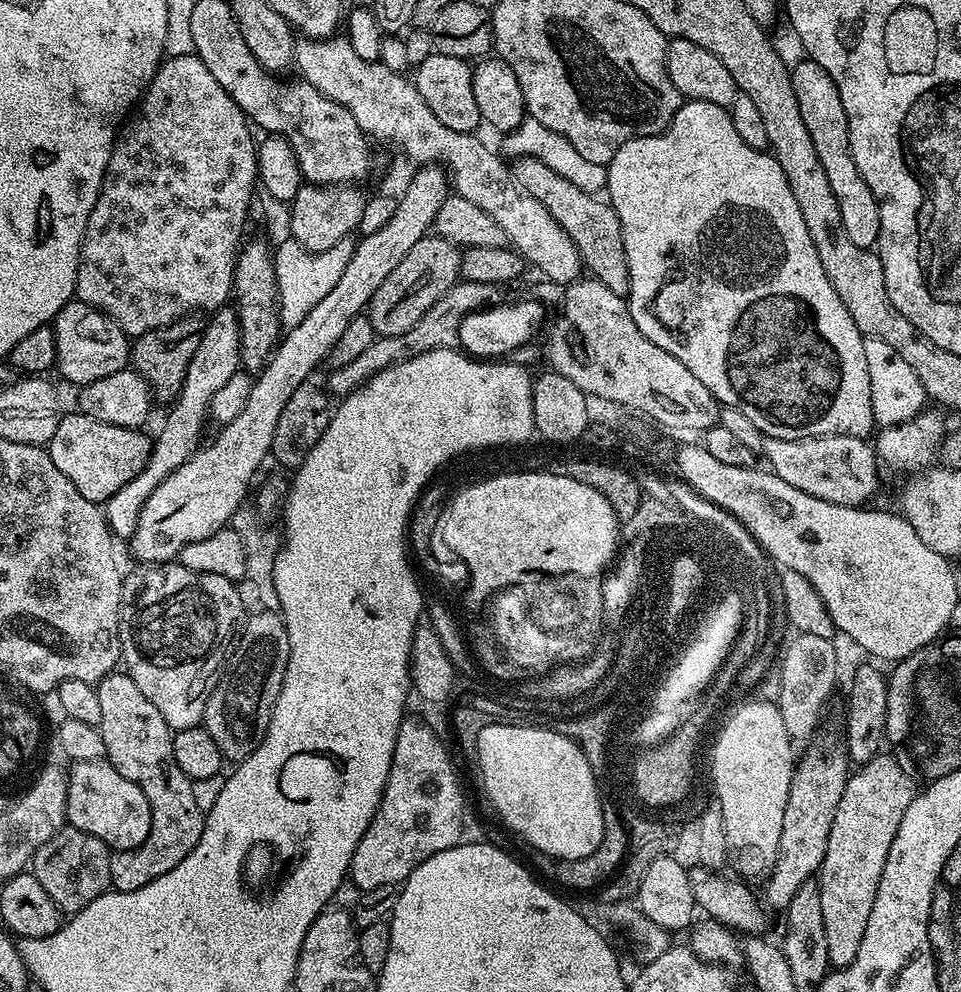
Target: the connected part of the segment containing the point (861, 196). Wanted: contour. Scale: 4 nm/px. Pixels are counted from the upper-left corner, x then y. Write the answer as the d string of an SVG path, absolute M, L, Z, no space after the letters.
M801 58L796 65L791 65L790 71L794 94L798 98L798 110L802 110L802 122L806 122L806 131L814 141L814 150L818 150L818 162L822 162L830 190L834 190L838 211L842 214L842 226L854 246L875 249L880 238L880 207L852 157L850 130L846 106L842 106L842 94L838 94L834 78L830 78L830 74L826 74L818 62Z

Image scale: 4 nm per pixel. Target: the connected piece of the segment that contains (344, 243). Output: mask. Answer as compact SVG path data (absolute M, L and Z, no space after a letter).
M351 239L339 240L328 250L321 252L307 252L301 244L287 242L274 252L274 263L276 265L276 298L280 306L280 323L291 326L302 322L330 290L334 290L334 282L342 278L342 270L346 270L346 262L350 262L352 249L354 247Z

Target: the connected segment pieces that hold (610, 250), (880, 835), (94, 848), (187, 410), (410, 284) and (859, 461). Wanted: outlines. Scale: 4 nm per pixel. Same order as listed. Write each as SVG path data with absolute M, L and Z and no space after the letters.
M522 156L513 159L510 164L512 179L528 195L542 206L570 234L570 240L580 254L581 263L590 271L591 279L602 282L606 290L613 294L627 297L630 290L630 266L626 258L626 246L622 238L622 222L618 222L618 214L612 209L607 199L591 192L578 190L572 182L566 182L560 174L554 174L544 162L538 162L533 156Z
M887 754L875 756L868 764L859 765L848 777L846 790L842 790L842 798L838 802L838 810L830 826L830 842L826 842L826 858L822 858L822 866L818 873L822 922L826 926L828 963L833 969L839 970L850 966L850 962L858 958L858 946L862 946L862 938L866 935L866 922L870 922L870 910L874 910L878 882L882 882L882 870L886 870L886 858L890 854L890 846L894 846L898 826L902 826L902 814L906 814L910 802L916 795L918 788L912 785L911 774L894 757Z
M65 826L50 838L32 855L30 871L34 878L50 898L60 907L61 913L75 914L81 912L94 898L112 888L110 878L110 858L112 852L102 842L102 838L94 838L94 834L86 834L86 830L78 830Z
M235 307L217 308L207 317L202 342L198 342L198 350L194 350L194 358L190 358L190 366L186 370L180 395L171 401L169 408L172 409L169 410L160 433L155 433L152 453L146 466L103 505L104 515L108 517L108 529L111 530L113 537L131 537L146 498L150 498L150 494L154 494L158 485L174 470L178 470L178 466L182 466L182 462L186 462L192 457L192 453L201 447L200 431L204 428L204 420L209 419L210 398L214 398L214 393L229 378L234 378L234 374L241 371L241 368L240 319L236 317Z
M435 234L423 236L418 242L414 242L406 258L402 258L402 262L394 266L392 273L386 277L386 282L382 282L382 286L374 290L374 298L370 298L366 315L376 335L406 334L406 330L410 330L410 326L414 326L414 322L422 318L424 311L461 279L461 255L461 249L455 244L446 242Z
M834 434L797 440L769 436L764 441L762 456L768 459L767 467L782 478L782 482L790 482L790 486L814 498L822 498L822 502L859 508L867 505L876 492L876 450L867 439L859 436Z

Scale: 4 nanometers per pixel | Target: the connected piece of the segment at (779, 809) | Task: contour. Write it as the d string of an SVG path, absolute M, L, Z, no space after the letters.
M761 698L736 708L732 725L716 747L718 798L725 826L727 863L745 881L763 881L776 865L778 838L782 838L782 814L790 794L794 741L782 723L779 707Z

